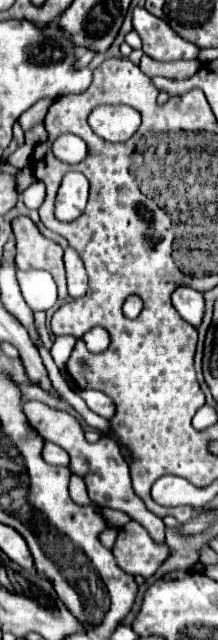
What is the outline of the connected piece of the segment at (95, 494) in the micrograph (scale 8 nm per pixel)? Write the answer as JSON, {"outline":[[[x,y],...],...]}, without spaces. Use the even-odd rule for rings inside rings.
{"outline":[[[28,402],[28,404],[24,404],[24,412],[26,412],[28,422],[38,430],[38,434],[42,438],[62,446],[68,452],[68,456],[70,456],[70,466],[68,468],[70,468],[72,474],[80,476],[86,482],[88,496],[90,496],[90,500],[94,504],[108,506],[108,508],[114,508],[114,510],[120,510],[120,512],[128,514],[132,520],[142,524],[148,530],[148,534],[152,534],[154,542],[164,544],[164,522],[162,522],[162,518],[154,516],[144,506],[144,502],[134,494],[132,482],[130,482],[130,474],[128,474],[128,464],[124,462],[116,442],[112,442],[110,438],[102,436],[96,444],[90,444],[84,438],[84,428],[80,426],[80,422],[72,414],[68,414],[64,410],[48,408],[42,402]]]}

